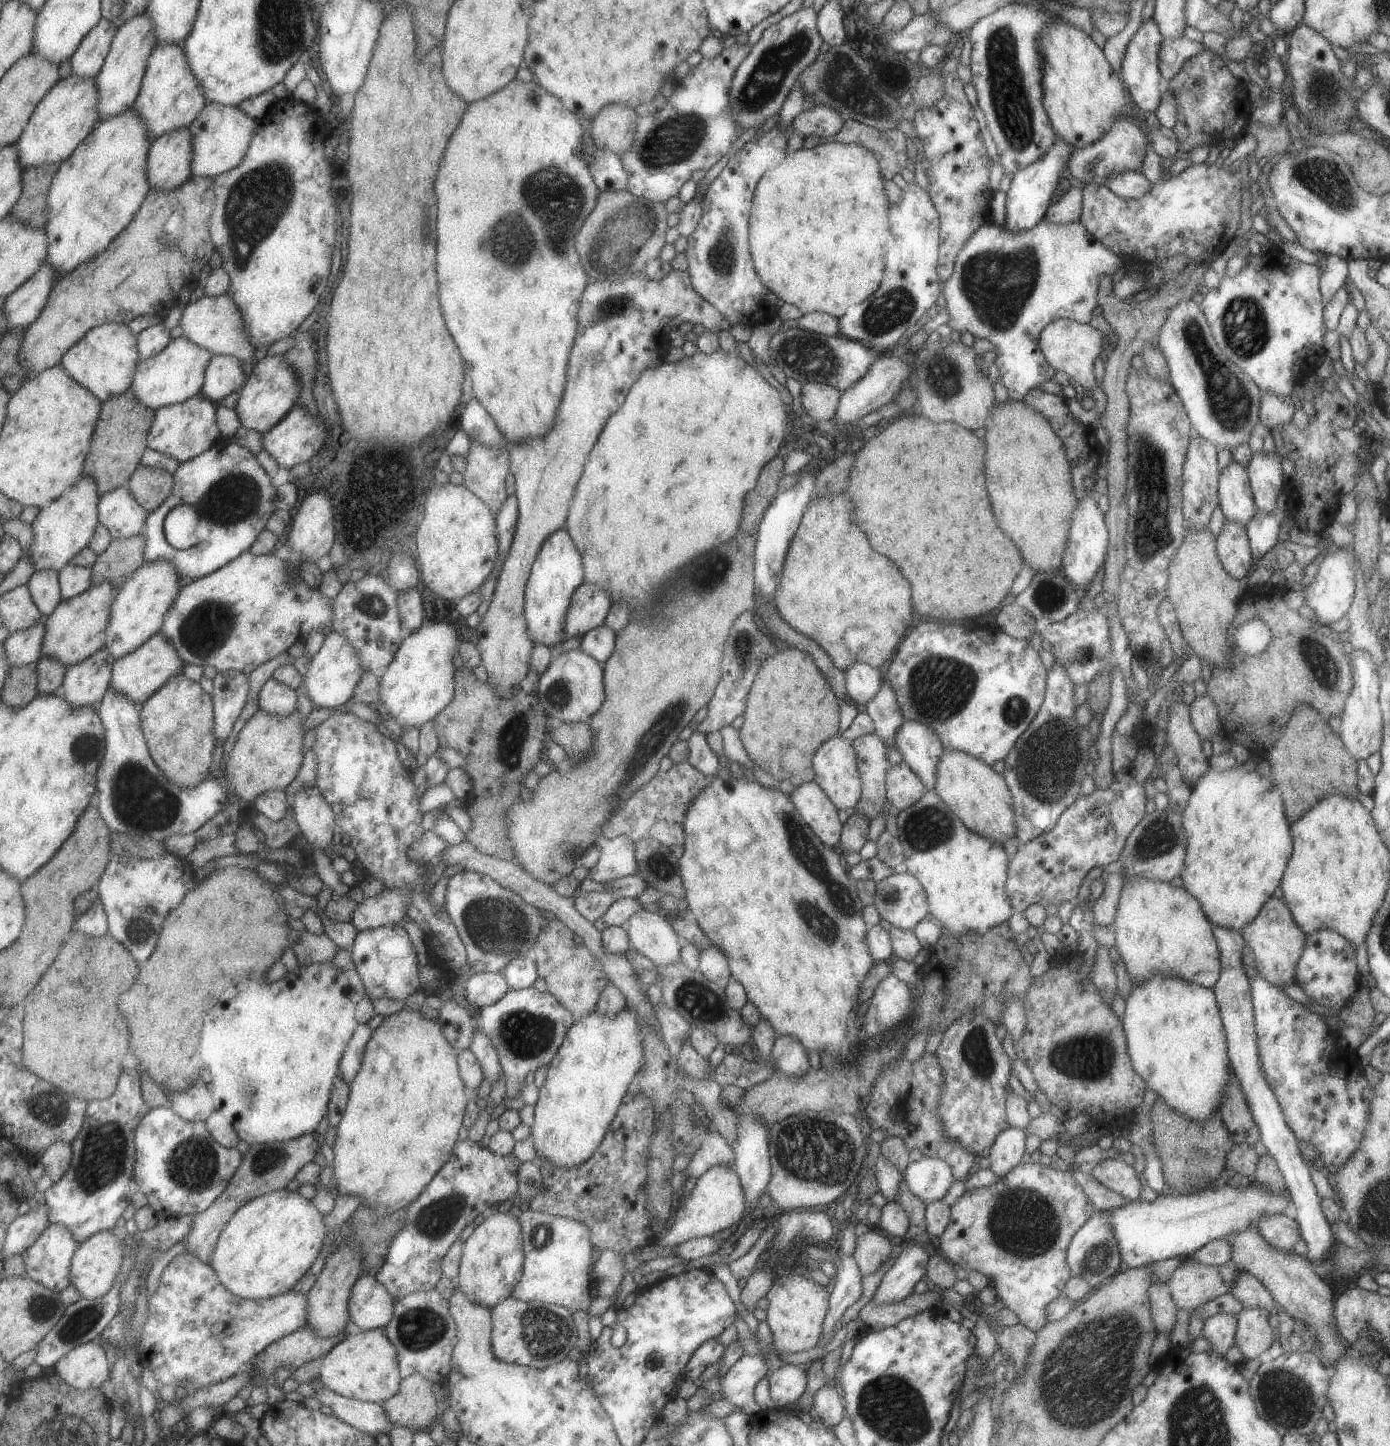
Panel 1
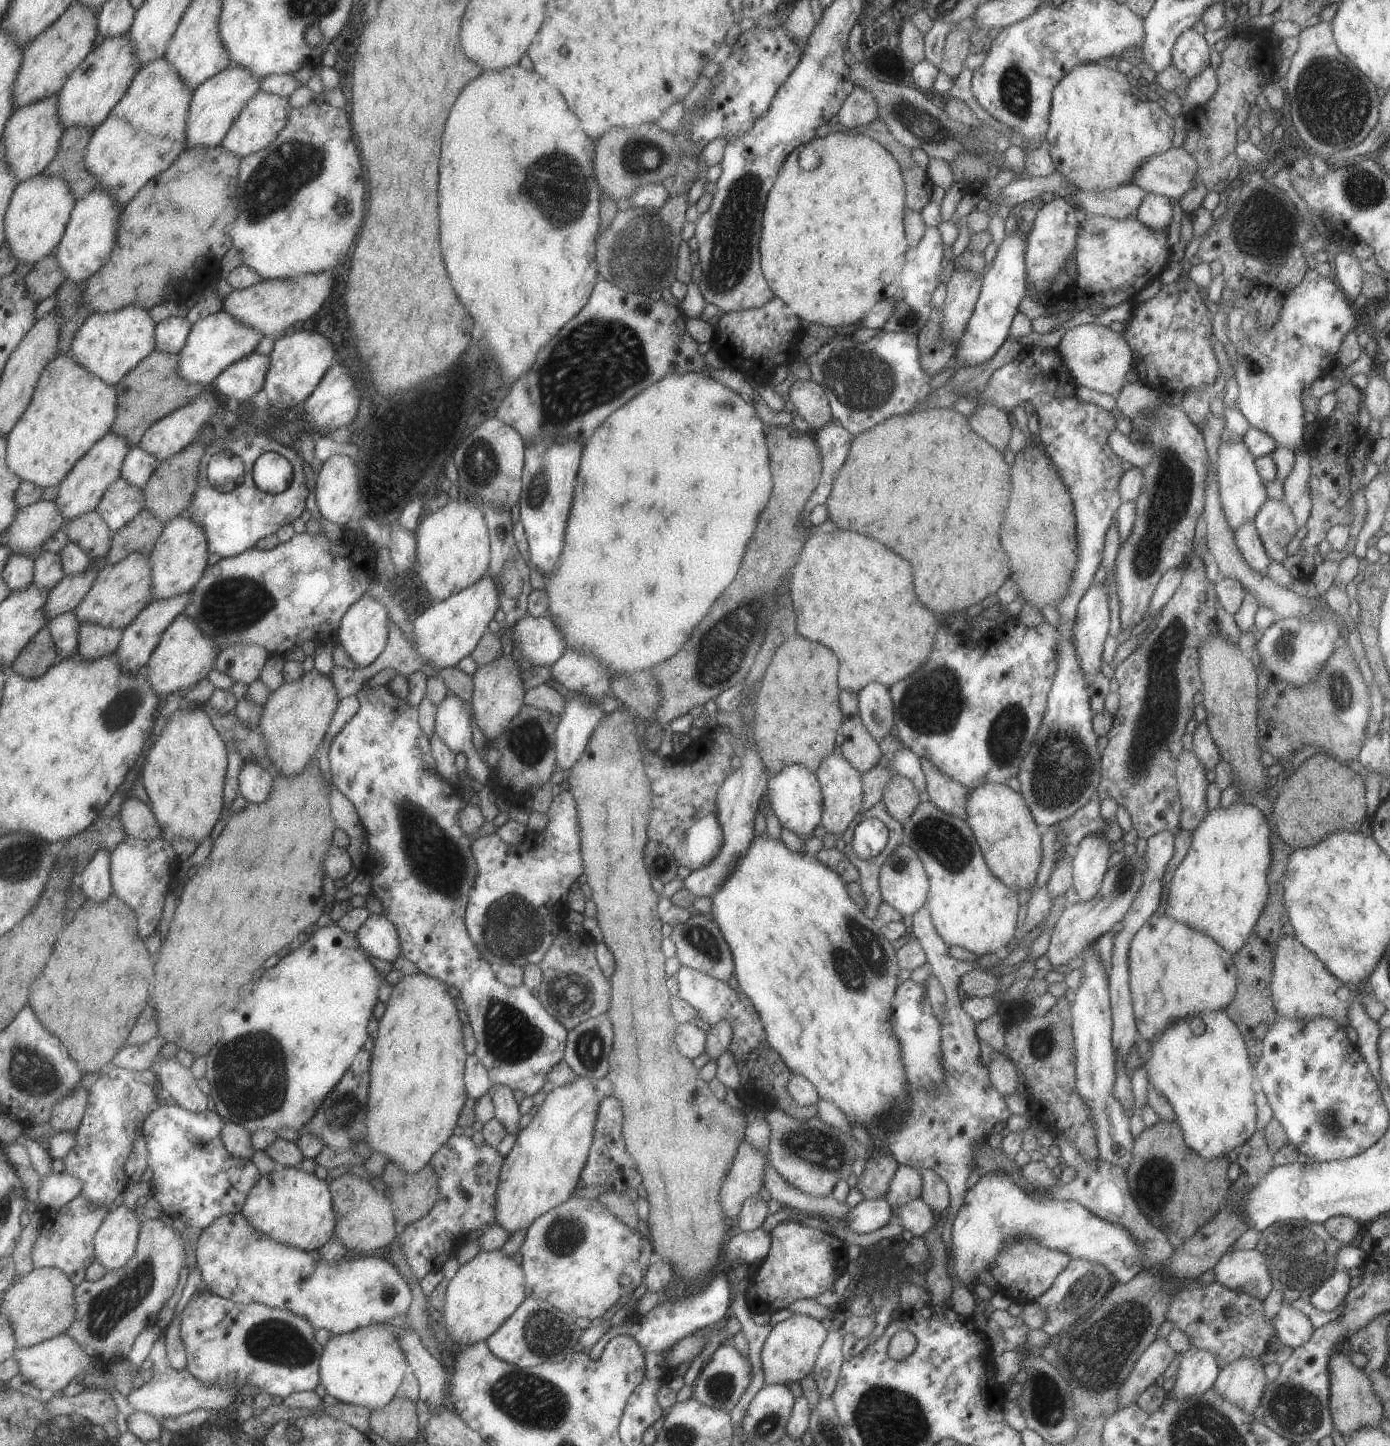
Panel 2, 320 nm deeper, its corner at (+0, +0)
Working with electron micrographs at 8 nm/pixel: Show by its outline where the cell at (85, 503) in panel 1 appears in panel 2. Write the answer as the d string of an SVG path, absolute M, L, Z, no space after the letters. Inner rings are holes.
M111 430L76 464L69 476L60 484L56 499L67 521L96 510L109 487L122 477L125 459L132 448L125 435Z

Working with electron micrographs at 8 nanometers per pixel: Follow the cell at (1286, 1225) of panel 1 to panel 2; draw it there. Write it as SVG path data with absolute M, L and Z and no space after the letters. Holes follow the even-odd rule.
M1283 1221L1260 1230L1256 1249L1266 1256L1266 1265L1272 1280L1272 1288L1283 1294L1283 1300L1307 1299L1320 1283L1328 1279L1337 1269L1337 1251L1345 1246L1335 1240L1319 1223L1305 1221Z

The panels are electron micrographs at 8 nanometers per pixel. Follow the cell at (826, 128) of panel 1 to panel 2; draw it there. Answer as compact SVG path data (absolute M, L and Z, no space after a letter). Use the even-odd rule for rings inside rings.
M855 85L836 115L838 122L851 130L853 126L864 125L878 118L877 103L871 92Z

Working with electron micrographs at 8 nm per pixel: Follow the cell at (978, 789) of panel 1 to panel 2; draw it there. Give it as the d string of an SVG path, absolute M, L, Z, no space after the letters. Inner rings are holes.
M983 783L976 787L974 791L969 792L965 810L965 822L974 834L991 874L1005 886L1008 886L1015 894L1022 888L1031 890L1033 884L1035 884L1035 875L1041 860L1041 837L1037 832L1037 824L1033 820L1023 797L1005 784Z

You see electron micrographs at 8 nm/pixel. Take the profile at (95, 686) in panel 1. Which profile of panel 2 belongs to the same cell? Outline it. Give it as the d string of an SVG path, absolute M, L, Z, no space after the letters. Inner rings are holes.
M83 621L80 630L79 654L91 661L107 657L118 652L123 637L123 629Z

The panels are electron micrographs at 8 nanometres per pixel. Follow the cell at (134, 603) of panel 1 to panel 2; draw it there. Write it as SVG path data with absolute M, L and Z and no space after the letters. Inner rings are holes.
M173 517L165 524L160 535L156 538L153 552L150 554L153 601L193 590L208 566L208 554L209 542L204 528L189 517Z

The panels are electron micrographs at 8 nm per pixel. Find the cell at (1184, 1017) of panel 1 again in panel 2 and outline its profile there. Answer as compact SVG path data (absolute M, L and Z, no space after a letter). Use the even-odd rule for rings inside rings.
M1213 1011L1201 1017L1204 1019L1204 1032L1199 1036L1191 1032L1188 1020L1179 1019L1170 1023L1149 1043L1150 1056L1143 1068L1147 1084L1151 1083L1172 1106L1184 1143L1208 1161L1227 1156L1227 1152L1239 1148L1256 1131L1253 1094L1257 1087L1243 1037L1226 1012Z

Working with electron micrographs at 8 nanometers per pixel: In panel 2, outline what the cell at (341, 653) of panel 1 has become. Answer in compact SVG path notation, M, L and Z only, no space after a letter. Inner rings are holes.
M363 593L341 617L337 642L345 649L348 657L362 670L371 664L385 648L387 638L388 612L385 606L369 593Z

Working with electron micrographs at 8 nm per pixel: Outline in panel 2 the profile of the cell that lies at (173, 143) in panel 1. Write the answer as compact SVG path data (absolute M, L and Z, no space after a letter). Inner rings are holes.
M230 64L213 77L192 90L188 108L187 143L189 147L212 147L219 145L231 123L245 103L260 91L260 78L246 71L245 67Z

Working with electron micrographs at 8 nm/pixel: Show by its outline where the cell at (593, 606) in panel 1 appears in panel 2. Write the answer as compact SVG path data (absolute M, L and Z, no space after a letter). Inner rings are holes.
M528 614L512 629L510 642L519 661L525 658L534 666L551 666L567 650L560 630L549 615L532 617Z

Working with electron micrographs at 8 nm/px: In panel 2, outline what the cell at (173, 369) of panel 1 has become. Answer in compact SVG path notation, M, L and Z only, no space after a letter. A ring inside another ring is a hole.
M217 311L191 324L191 332L183 349L178 354L177 370L180 377L190 383L201 383L204 387L215 381L218 374L239 358L253 353L263 335L249 325L242 325L225 311Z

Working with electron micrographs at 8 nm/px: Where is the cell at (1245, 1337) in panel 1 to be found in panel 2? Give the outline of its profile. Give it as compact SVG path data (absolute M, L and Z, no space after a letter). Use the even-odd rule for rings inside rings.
M1245 1357L1224 1366L1217 1373L1212 1388L1239 1410L1255 1415L1260 1412L1260 1398L1265 1385L1263 1365L1259 1359Z

